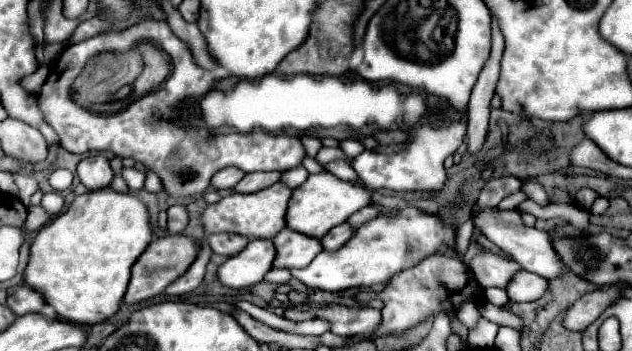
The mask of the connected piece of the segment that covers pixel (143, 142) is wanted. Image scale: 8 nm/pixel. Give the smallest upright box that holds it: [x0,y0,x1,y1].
[38,22,306,196]

